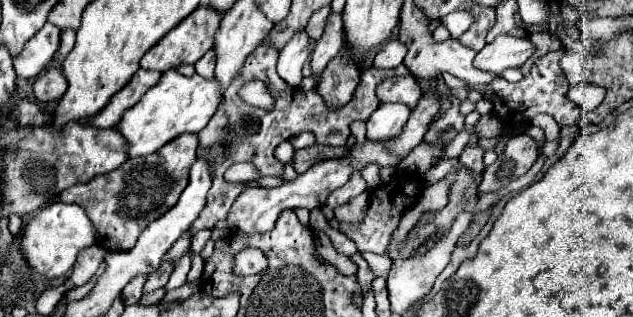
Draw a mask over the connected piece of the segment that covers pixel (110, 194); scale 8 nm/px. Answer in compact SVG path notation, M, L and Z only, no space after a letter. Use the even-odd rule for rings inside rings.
M197 135L177 137L177 141L171 141L165 149L159 149L149 157L131 157L111 173L99 175L85 185L65 189L59 195L59 201L77 203L87 211L87 217L97 229L97 245L111 251L129 251L141 235L141 229L177 203L177 197L187 185L195 149ZM159 169L163 173L159 173Z

